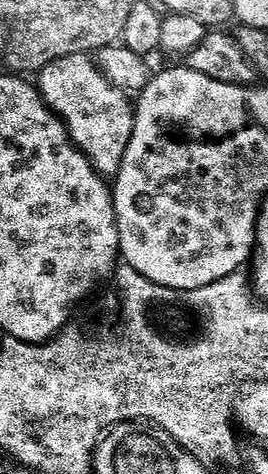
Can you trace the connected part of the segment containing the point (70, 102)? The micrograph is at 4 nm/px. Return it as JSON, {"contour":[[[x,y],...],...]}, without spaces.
{"contour":[[[88,54],[51,61],[51,65],[36,76],[35,86],[45,104],[65,124],[73,144],[89,158],[94,170],[102,177],[117,176],[132,135],[134,104],[130,96],[111,85]]]}

